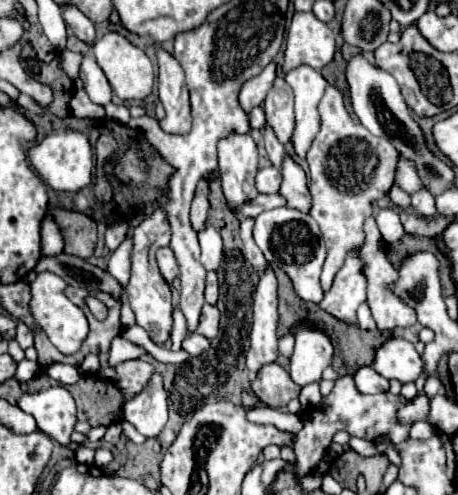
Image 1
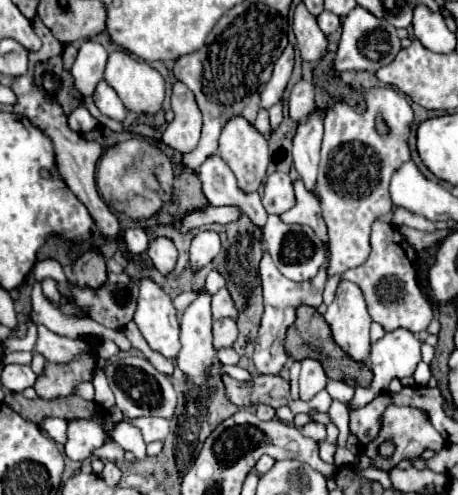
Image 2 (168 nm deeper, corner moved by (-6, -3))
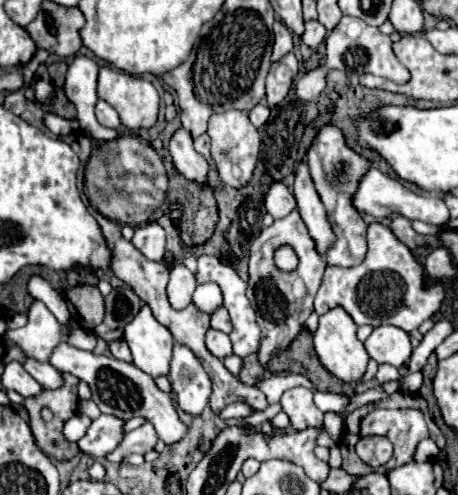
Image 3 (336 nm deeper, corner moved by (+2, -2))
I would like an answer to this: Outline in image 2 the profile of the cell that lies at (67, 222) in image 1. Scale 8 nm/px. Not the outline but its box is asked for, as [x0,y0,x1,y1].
[64,251,106,289]

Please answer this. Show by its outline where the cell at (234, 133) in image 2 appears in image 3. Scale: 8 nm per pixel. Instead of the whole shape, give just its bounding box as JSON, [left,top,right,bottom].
[208,110,262,188]

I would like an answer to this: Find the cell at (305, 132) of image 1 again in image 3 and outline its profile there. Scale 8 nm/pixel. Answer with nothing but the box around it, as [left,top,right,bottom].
[294,160,332,256]

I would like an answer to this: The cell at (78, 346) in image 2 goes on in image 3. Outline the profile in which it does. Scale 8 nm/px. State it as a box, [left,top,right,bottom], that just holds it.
[48,340,186,444]

